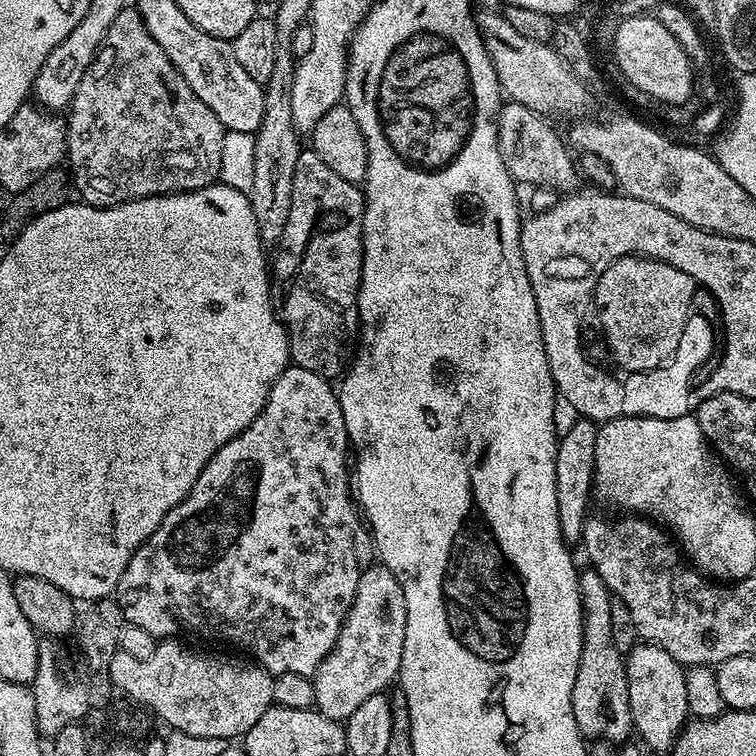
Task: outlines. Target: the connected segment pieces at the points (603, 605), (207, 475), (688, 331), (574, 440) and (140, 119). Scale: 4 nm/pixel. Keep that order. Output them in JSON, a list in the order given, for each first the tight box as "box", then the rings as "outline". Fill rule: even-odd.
[{"box":[572,571,634,742],"outline":[[[581,571],[579,578],[580,605],[584,615],[584,645],[572,691],[574,722],[578,722],[578,730],[586,738],[598,736],[594,738],[604,742],[624,742],[629,739],[628,735],[633,735],[634,729],[628,675],[624,669],[626,656],[618,650],[618,646],[614,646],[614,634],[610,623],[610,602],[614,597],[597,572]]]},{"box":[114,366,374,677],"outline":[[[289,366],[285,368],[283,374],[272,383],[268,401],[266,402],[266,406],[262,406],[258,418],[254,418],[254,422],[250,422],[250,426],[246,426],[246,430],[242,430],[242,434],[238,434],[238,438],[226,442],[226,446],[222,446],[222,450],[218,450],[218,454],[214,454],[214,458],[210,458],[210,462],[206,462],[202,474],[198,474],[194,486],[186,494],[186,498],[182,502],[178,502],[178,506],[174,506],[174,510],[170,510],[170,514],[166,514],[166,518],[162,518],[158,530],[154,530],[154,534],[150,534],[150,538],[147,542],[133,554],[130,558],[130,562],[126,566],[126,570],[122,570],[122,578],[116,587],[114,599],[120,604],[125,621],[127,621],[131,627],[133,624],[134,627],[141,628],[146,635],[156,636],[155,639],[157,641],[179,637],[181,635],[179,632],[189,632],[192,636],[201,636],[204,640],[217,640],[220,644],[233,644],[234,647],[241,648],[244,652],[249,652],[249,654],[252,655],[249,657],[251,657],[255,663],[259,664],[261,668],[272,673],[273,676],[281,676],[289,672],[290,674],[302,674],[303,676],[312,677],[316,672],[316,667],[326,658],[326,654],[330,654],[334,642],[338,642],[338,634],[342,630],[346,614],[352,609],[352,603],[356,601],[358,582],[362,578],[362,574],[365,570],[373,563],[373,560],[374,545],[372,538],[365,521],[362,519],[361,513],[358,511],[357,505],[354,503],[353,493],[350,491],[350,441],[348,431],[346,430],[346,422],[342,418],[342,406],[340,405],[337,389],[333,387],[329,381],[325,380],[324,377],[314,374],[310,370]]]},{"box":[622,313,716,418],"outline":[[[691,313],[682,331],[675,354],[663,366],[650,371],[632,372],[622,392],[622,408],[626,416],[678,418],[692,406],[694,372],[711,356],[716,329],[702,315]]]},{"box":[554,418,598,545],"outline":[[[577,418],[565,436],[559,437],[554,462],[554,490],[558,494],[558,526],[564,543],[579,545],[584,538],[584,521],[590,515],[589,500],[593,497],[596,459],[594,446],[598,446],[598,427],[593,421]]]},{"box":[66,6,226,208],"outline":[[[134,6],[122,9],[118,18],[110,22],[110,30],[106,30],[106,38],[100,43],[94,62],[90,62],[86,74],[82,74],[82,82],[78,82],[78,90],[66,112],[66,127],[68,130],[66,164],[70,169],[71,183],[75,191],[76,188],[80,191],[79,199],[85,204],[93,204],[96,208],[112,208],[128,200],[141,200],[147,196],[166,196],[170,192],[193,192],[219,181],[222,166],[222,138],[226,130],[222,122],[218,122],[214,110],[210,110],[210,106],[206,106],[206,102],[202,102],[202,98],[198,98],[198,94],[194,94],[194,90],[186,86],[186,78],[182,78],[174,62],[166,58],[166,50],[162,50],[162,46],[158,46],[150,30],[146,30],[146,22],[142,22],[142,14]]]}]

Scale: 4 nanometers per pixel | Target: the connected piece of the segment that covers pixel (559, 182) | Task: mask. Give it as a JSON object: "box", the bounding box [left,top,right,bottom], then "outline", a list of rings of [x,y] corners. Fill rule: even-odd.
{"box":[496,103,578,194],"outline":[[[505,103],[496,117],[498,150],[502,154],[502,162],[506,162],[506,170],[517,185],[528,184],[533,189],[550,187],[561,194],[568,194],[577,187],[578,164],[568,153],[570,148],[565,137],[560,137],[547,123],[551,124],[543,115],[524,105]]]}

